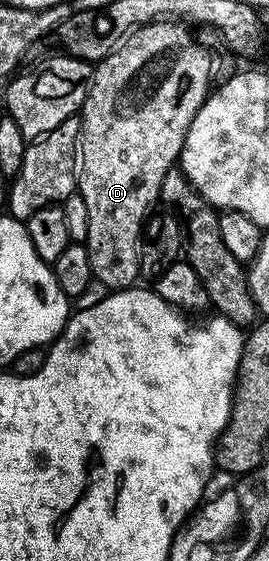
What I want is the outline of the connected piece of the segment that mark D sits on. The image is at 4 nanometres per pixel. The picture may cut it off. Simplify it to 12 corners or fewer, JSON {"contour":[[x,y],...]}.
{"contour":[[187,24],[92,70],[78,196],[92,276],[137,284],[151,207],[208,97]]}

